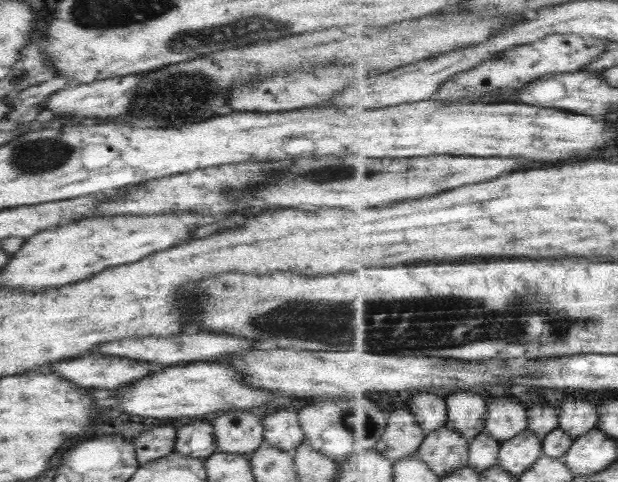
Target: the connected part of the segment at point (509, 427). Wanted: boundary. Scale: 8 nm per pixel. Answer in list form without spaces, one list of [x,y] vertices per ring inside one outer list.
[[[511,396],[488,397],[487,431],[502,443],[530,429],[529,408]]]

